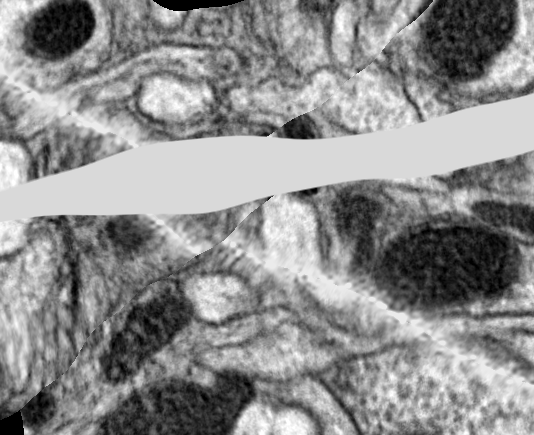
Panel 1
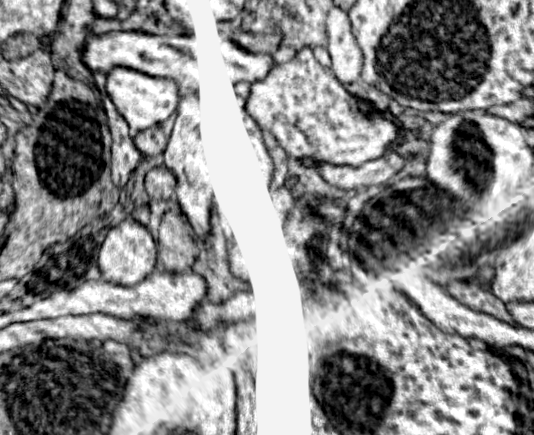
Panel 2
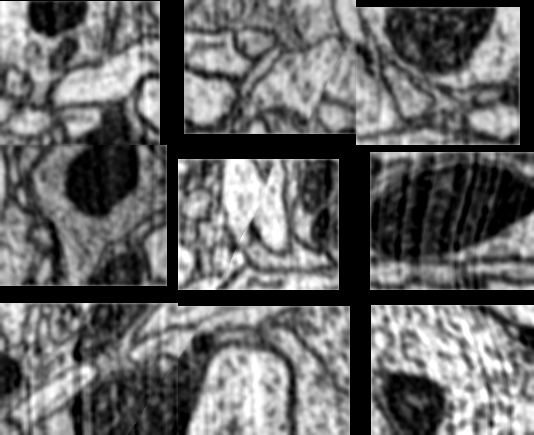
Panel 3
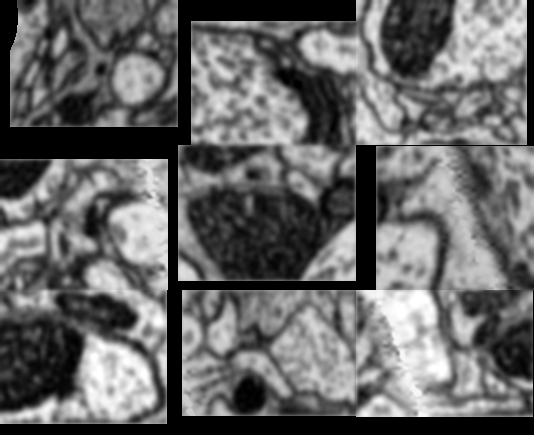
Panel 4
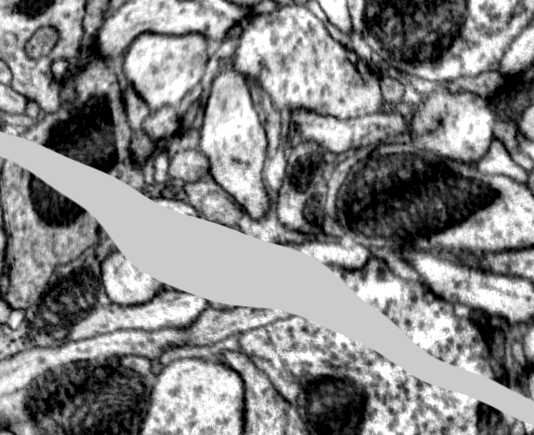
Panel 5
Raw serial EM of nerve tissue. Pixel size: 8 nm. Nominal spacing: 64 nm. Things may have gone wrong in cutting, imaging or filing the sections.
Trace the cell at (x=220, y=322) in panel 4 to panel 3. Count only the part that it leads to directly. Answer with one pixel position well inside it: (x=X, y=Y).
(x=348, y=60)

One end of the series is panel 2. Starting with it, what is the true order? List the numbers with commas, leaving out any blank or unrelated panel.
2, 5, 3, 1, 4

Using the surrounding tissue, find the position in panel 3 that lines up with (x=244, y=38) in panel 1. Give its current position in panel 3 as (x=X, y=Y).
(x=256, y=15)

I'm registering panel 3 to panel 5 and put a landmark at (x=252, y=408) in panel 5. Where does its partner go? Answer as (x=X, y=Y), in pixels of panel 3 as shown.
(x=307, y=396)

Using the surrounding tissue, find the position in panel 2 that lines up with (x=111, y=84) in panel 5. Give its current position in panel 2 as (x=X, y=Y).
(x=92, y=96)

